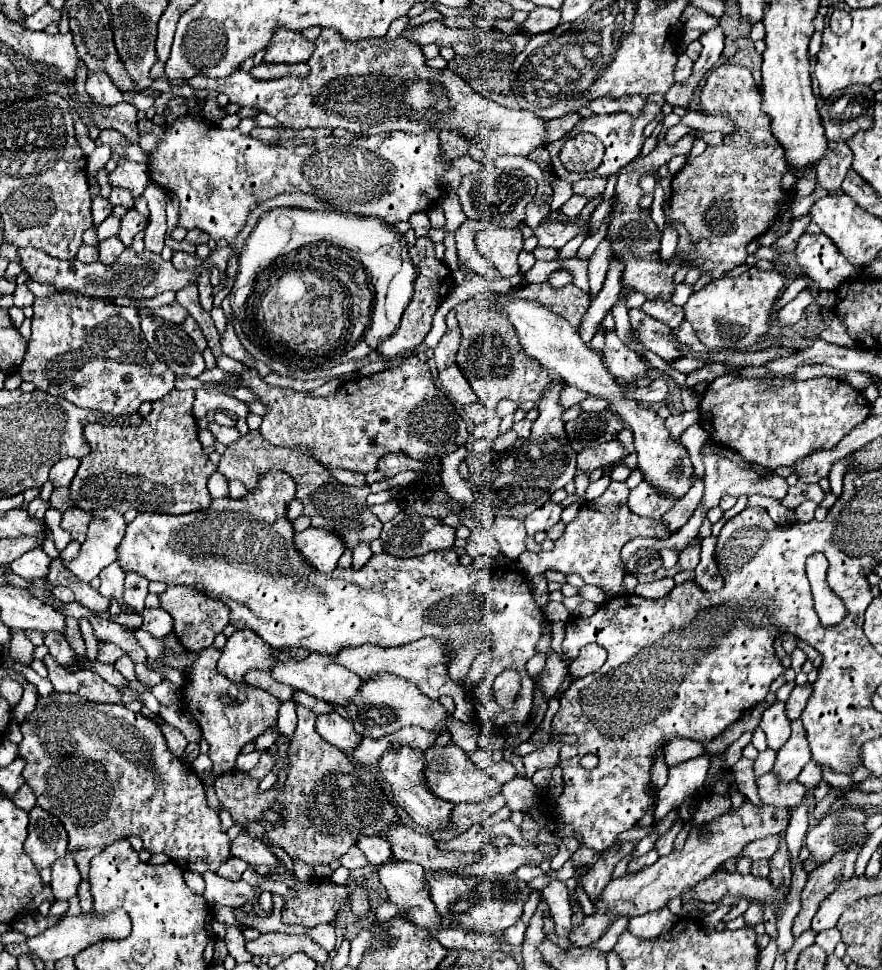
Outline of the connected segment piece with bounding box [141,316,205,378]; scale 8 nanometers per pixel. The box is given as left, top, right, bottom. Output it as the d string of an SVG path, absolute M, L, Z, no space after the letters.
M141 316L141 330L149 346L177 376L199 376L205 362L189 334L179 324L157 320L157 316Z

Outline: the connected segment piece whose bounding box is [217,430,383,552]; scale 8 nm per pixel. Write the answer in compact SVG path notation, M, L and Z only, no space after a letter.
M249 430L237 442L229 444L227 450L221 454L221 462L219 462L217 470L227 480L243 482L247 486L247 490L253 490L257 486L257 480L261 480L263 472L281 470L281 472L289 474L297 484L295 498L303 504L303 516L311 518L313 528L325 528L329 532L335 532L343 540L343 544L349 552L353 552L357 548L357 544L361 544L361 542L373 542L375 538L379 538L379 532L383 528L379 518L369 510L369 504L367 504L369 488L367 486L353 488L353 486L345 486L345 484L337 482L323 464L315 462L307 454L301 454L299 450L267 444L261 438L259 430Z

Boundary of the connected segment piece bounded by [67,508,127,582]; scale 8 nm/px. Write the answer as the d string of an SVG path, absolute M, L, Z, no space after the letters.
M113 508L91 512L93 520L89 522L87 538L81 544L79 558L67 564L67 568L83 582L91 582L101 568L115 562L115 548L123 540L127 522L121 512Z

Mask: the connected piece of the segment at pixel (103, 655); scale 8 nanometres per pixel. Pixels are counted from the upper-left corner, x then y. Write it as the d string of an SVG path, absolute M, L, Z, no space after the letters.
M104 643L98 647L97 660L102 663L114 664L117 659L125 655L117 645Z

